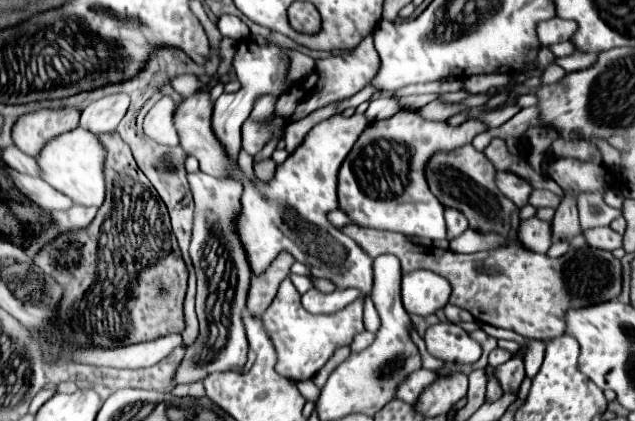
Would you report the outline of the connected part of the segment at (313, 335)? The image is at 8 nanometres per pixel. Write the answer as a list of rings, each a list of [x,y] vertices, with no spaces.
[[[283,279],[279,285],[279,291],[273,299],[273,303],[267,307],[267,311],[261,317],[265,331],[269,339],[273,341],[275,353],[277,353],[277,373],[283,377],[289,377],[291,381],[305,381],[313,379],[315,373],[329,361],[329,357],[335,353],[335,349],[351,345],[353,337],[361,331],[363,327],[363,297],[355,299],[347,307],[343,307],[337,313],[329,315],[311,315],[309,311],[303,309],[301,305],[301,295],[293,287],[291,279]]]

